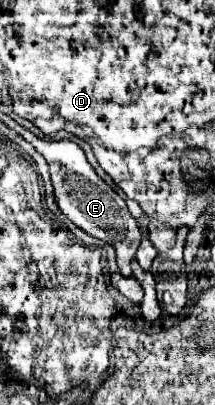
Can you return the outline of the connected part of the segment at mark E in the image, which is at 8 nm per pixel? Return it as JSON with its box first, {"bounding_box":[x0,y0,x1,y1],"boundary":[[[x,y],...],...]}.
{"bounding_box":[32,138,142,276],"boundary":[[[32,138],[32,146],[44,156],[50,166],[50,178],[54,186],[54,198],[58,208],[66,218],[70,218],[76,226],[80,226],[86,234],[104,240],[114,246],[118,256],[120,274],[130,276],[130,260],[134,260],[134,252],[142,240],[140,228],[136,220],[130,216],[126,202],[110,188],[90,166],[84,150],[72,140],[50,140],[50,138]]]}

